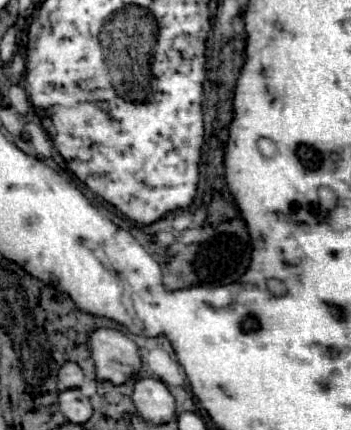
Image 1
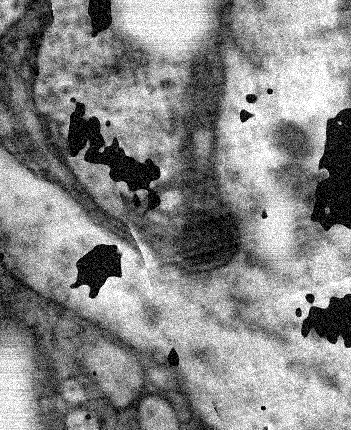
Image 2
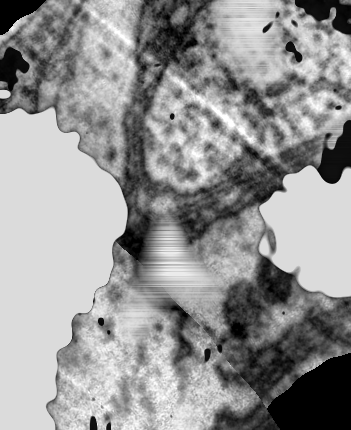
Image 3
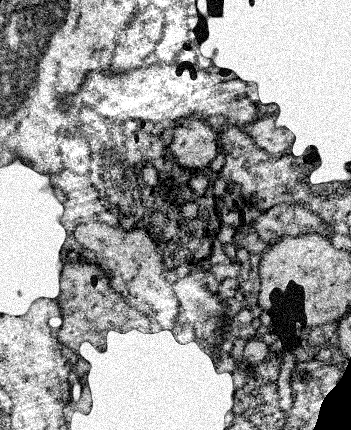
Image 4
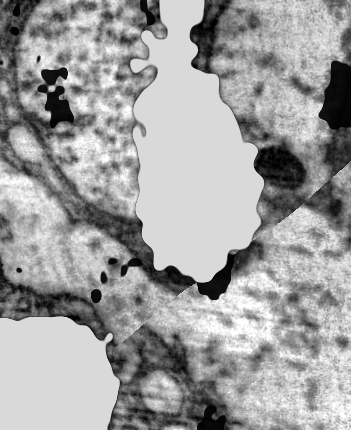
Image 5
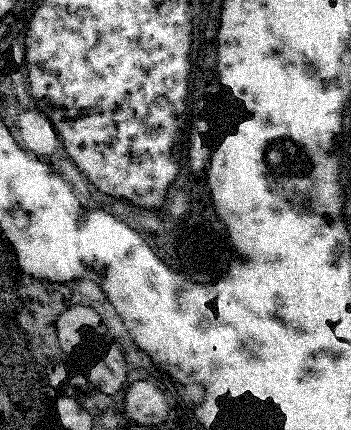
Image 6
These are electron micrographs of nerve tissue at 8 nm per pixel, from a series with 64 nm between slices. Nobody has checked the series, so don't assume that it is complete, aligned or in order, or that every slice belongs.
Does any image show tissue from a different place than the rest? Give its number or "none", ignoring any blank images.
4

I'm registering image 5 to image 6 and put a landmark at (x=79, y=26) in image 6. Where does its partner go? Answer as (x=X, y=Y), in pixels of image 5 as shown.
(x=67, y=36)

